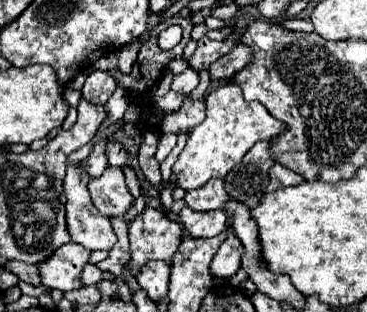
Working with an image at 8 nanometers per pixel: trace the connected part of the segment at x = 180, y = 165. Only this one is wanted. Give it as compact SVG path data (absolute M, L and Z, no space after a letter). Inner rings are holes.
M225 82L215 88L207 98L207 116L205 120L193 128L183 152L173 164L173 172L177 174L177 186L183 190L201 188L209 178L225 178L231 168L235 168L241 158L251 150L251 146L259 140L269 140L285 130L285 122L275 120L261 102L247 102L243 98L243 88L233 82Z

